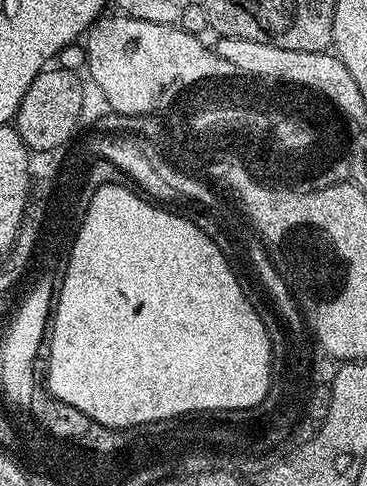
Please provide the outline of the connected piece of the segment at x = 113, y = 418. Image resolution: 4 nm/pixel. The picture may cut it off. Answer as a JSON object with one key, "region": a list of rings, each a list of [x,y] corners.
{"region":[[[120,182],[104,183],[91,197],[85,220],[77,231],[77,239],[73,243],[70,264],[67,267],[65,295],[55,300],[55,310],[51,316],[51,334],[47,339],[48,391],[59,401],[75,405],[75,409],[84,413],[86,420],[94,419],[94,424],[109,428],[132,429],[196,411],[247,410],[260,406],[269,391],[273,365],[272,349],[268,331],[249,304],[236,273],[232,271],[215,241],[197,227],[192,218],[176,210],[166,209],[142,197],[136,190],[128,191],[123,186]]]}

